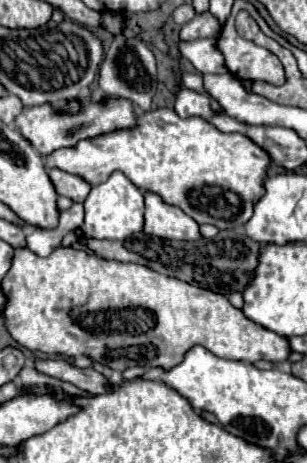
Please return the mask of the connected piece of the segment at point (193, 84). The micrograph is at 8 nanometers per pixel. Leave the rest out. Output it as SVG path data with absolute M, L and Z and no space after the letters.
M183 74L183 84L185 84L189 90L195 90L195 92L205 94L203 82L201 82L201 74Z

